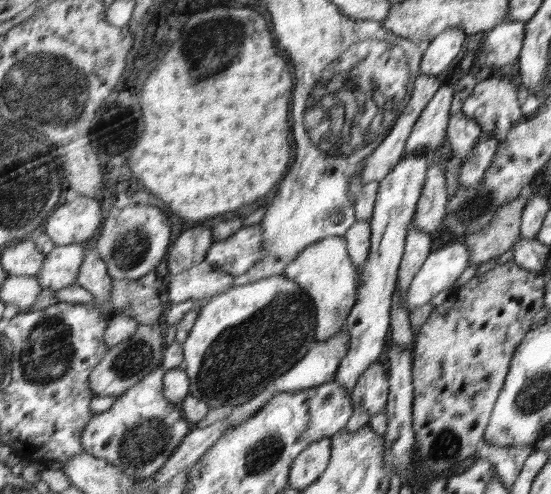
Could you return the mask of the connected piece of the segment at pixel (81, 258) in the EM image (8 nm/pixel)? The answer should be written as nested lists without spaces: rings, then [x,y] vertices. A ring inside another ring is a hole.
[[[85,244],[57,245],[45,261],[45,267],[39,276],[41,284],[54,291],[77,284],[87,257],[88,248]]]

